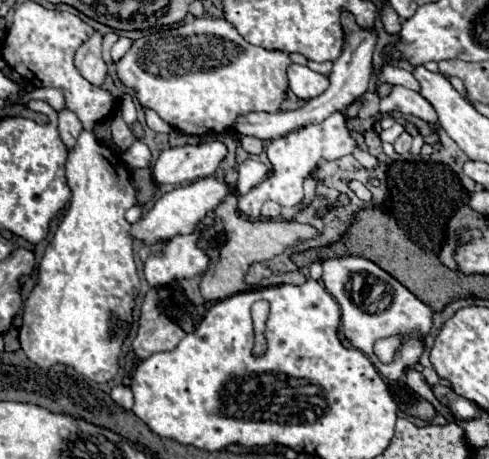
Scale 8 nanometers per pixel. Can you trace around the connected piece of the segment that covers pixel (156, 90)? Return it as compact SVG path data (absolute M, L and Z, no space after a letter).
M204 16L136 40L132 48L124 54L124 58L118 60L116 70L120 82L134 90L134 98L142 104L142 108L154 110L164 122L184 134L204 136L212 132L218 134L224 130L232 130L236 114L248 114L252 110L280 110L280 104L286 98L288 90L288 64L290 58L284 52L270 52L260 46L254 46L246 42L238 34L238 30L224 18Z

